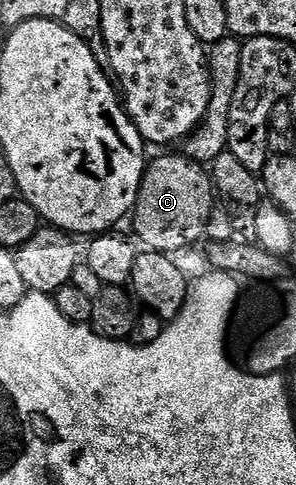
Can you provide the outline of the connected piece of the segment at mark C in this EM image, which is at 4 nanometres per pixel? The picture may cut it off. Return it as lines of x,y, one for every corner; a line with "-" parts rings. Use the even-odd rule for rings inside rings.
182,153
152,158
143,172
133,220
138,242
152,252
174,253
191,247
207,233
210,211
217,204
211,176
200,164

